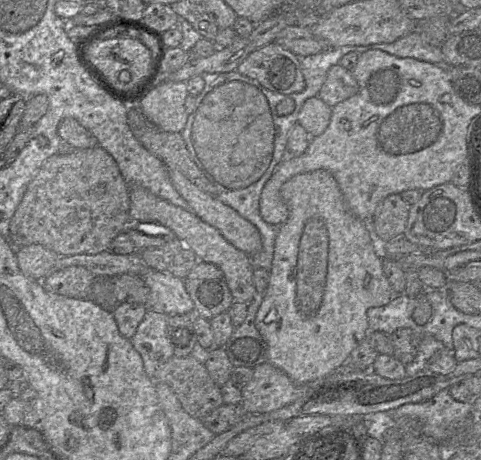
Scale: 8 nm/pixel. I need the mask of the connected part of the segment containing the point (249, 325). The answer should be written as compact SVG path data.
M257 295L247 303L247 316L244 322L234 329L224 345L224 350L234 367L254 369L268 361L267 343L256 328L255 318L261 304Z

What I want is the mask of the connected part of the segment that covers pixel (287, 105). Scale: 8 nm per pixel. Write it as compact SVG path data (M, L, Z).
M417 31L391 43L376 43L363 46L340 46L322 52L299 57L305 88L301 92L280 94L263 87L256 79L243 76L237 71L227 73L204 73L202 92L196 96L194 110L181 136L186 143L191 159L206 178L217 188L216 198L237 211L259 230L262 249L251 256L254 268L270 270L278 227L265 222L260 214L259 201L265 183L277 165L286 157L288 135L297 123L303 103L317 96L326 79L328 70L349 52L364 53L380 49L398 57L412 57L429 63L444 65L441 48L427 43Z

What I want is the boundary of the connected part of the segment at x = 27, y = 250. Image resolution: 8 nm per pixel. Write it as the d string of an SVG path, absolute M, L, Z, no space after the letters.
M30 244L21 246L16 257L18 266L26 277L42 281L60 256L41 244Z

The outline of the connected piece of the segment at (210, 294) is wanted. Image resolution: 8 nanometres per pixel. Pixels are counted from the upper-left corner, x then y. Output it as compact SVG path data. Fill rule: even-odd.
M198 260L184 284L195 306L194 316L211 320L234 302L222 270L214 264Z

